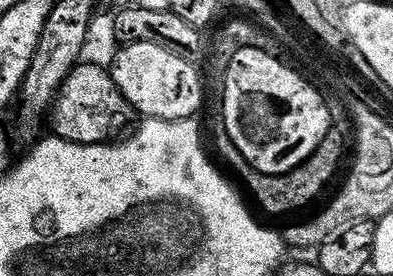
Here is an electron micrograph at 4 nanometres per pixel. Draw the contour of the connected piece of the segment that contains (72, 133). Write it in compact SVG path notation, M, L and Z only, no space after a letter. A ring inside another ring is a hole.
M78 62L63 78L53 98L47 124L52 135L76 144L103 144L124 137L134 127L133 107L115 86L110 69ZM134 119L134 120L133 120Z

